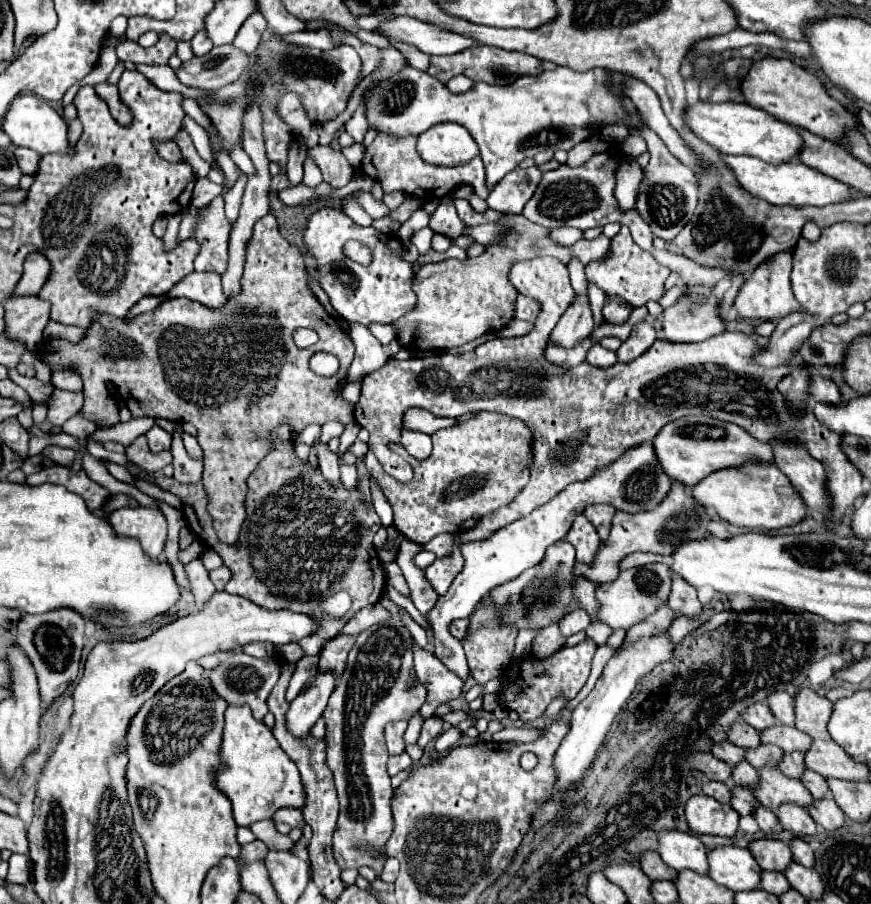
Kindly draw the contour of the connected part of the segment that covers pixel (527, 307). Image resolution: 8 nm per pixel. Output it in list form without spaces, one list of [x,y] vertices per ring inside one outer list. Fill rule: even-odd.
[[[519,295],[519,297],[517,297],[517,311],[515,311],[515,317],[533,323],[533,321],[537,319],[537,315],[539,315],[539,309],[541,309],[539,305],[541,305],[541,303],[539,303],[537,299]]]

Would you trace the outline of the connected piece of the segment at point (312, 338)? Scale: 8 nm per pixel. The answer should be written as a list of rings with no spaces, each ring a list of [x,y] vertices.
[[[299,329],[299,337],[295,337],[295,345],[299,349],[305,349],[305,347],[311,347],[315,341],[317,341],[317,333],[315,331],[309,331],[309,329]]]

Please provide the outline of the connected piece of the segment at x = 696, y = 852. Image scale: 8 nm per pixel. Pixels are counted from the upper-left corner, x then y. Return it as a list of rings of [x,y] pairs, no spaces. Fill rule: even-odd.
[[[661,831],[659,835],[657,853],[661,855],[663,863],[673,867],[675,871],[691,869],[701,875],[707,875],[707,849],[705,845],[689,833],[683,831]]]

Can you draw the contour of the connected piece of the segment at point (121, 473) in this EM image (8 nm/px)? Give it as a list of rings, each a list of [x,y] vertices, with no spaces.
[[[105,461],[105,467],[107,467],[107,471],[109,471],[115,479],[121,479],[121,481],[127,481],[127,483],[135,483],[135,479],[131,477],[131,473],[129,473],[125,467],[119,467],[119,465],[109,463],[109,461]]]

